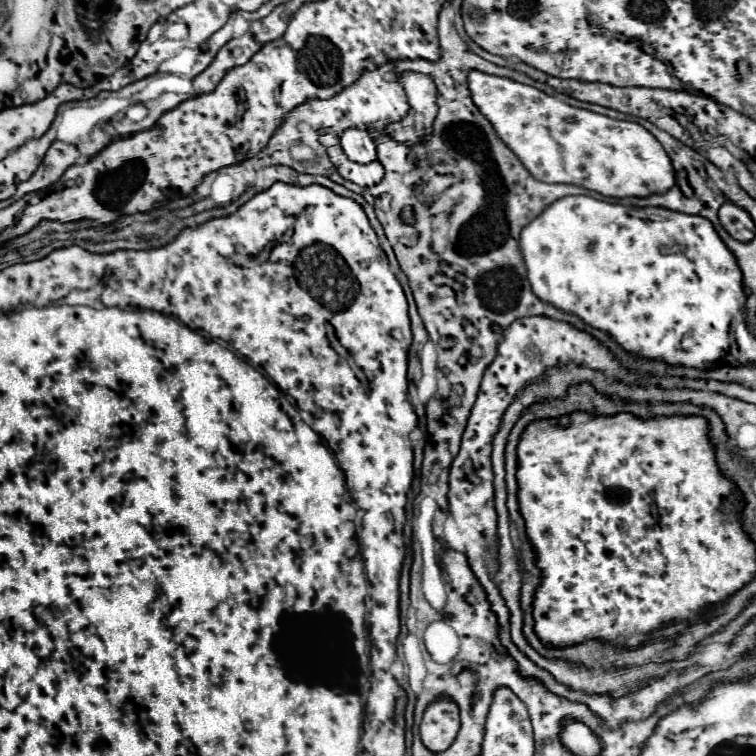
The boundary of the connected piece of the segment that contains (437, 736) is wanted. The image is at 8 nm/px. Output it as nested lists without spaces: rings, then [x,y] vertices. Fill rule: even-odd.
[[[438,697],[438,701],[432,701],[422,717],[420,723],[420,737],[422,743],[434,751],[446,751],[456,733],[460,729],[460,713],[458,713],[458,705],[454,705],[454,701],[450,701],[450,697]]]

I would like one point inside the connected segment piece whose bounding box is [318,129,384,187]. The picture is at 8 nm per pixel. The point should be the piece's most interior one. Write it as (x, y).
(366, 175)

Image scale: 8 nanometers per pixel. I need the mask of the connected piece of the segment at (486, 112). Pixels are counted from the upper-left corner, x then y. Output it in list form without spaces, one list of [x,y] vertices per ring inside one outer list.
[[[478,71],[474,77],[474,91],[472,101],[480,109],[480,113],[492,123],[498,137],[514,151],[514,155],[522,161],[522,165],[530,171],[532,177],[544,183],[572,183],[592,191],[598,191],[606,197],[648,197],[654,193],[664,193],[666,189],[674,187],[674,167],[660,145],[660,141],[644,129],[640,123],[634,121],[620,121],[610,119],[606,115],[572,107],[558,97],[550,97],[544,91],[516,83],[506,77],[496,77]]]

